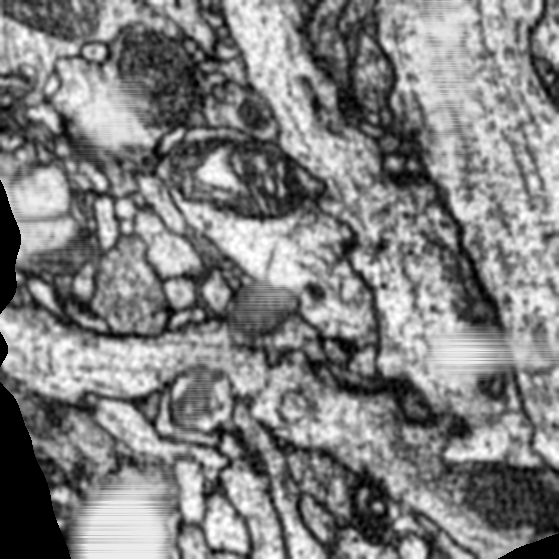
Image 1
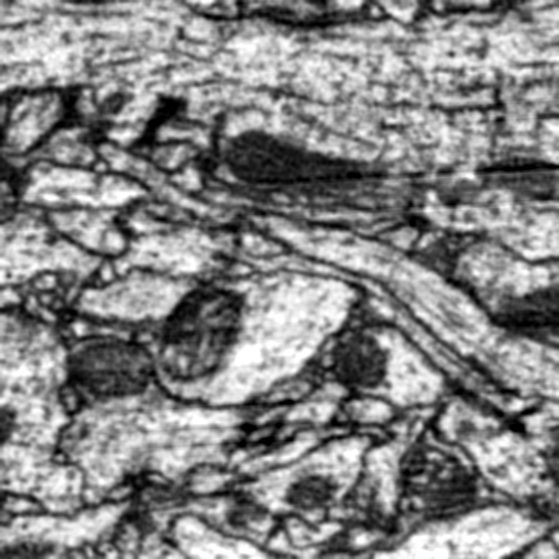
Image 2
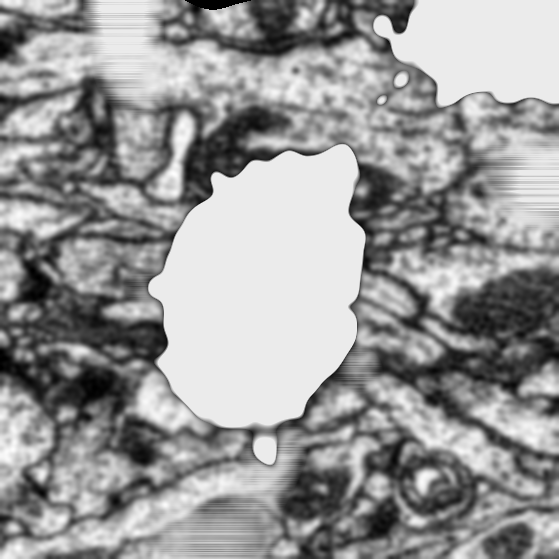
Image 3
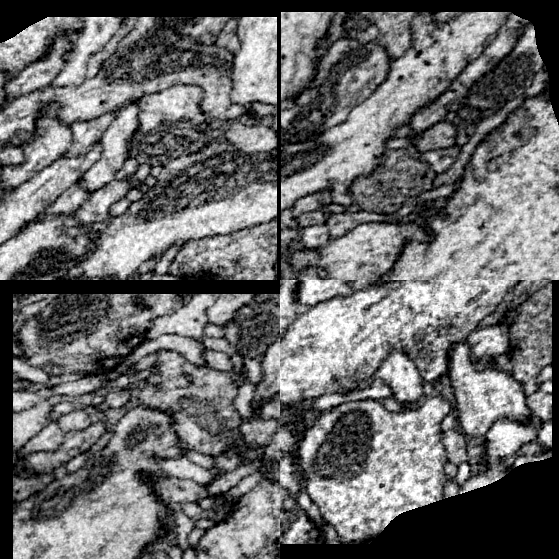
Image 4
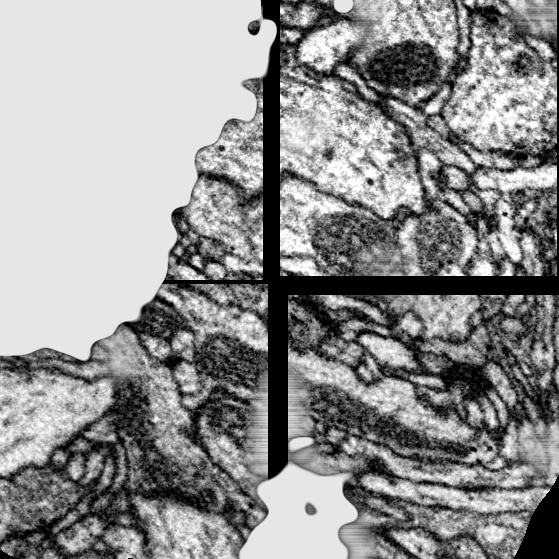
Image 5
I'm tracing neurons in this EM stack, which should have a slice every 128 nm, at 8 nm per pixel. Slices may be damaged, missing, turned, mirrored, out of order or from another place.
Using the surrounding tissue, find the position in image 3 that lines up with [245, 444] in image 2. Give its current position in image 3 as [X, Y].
[228, 459]

